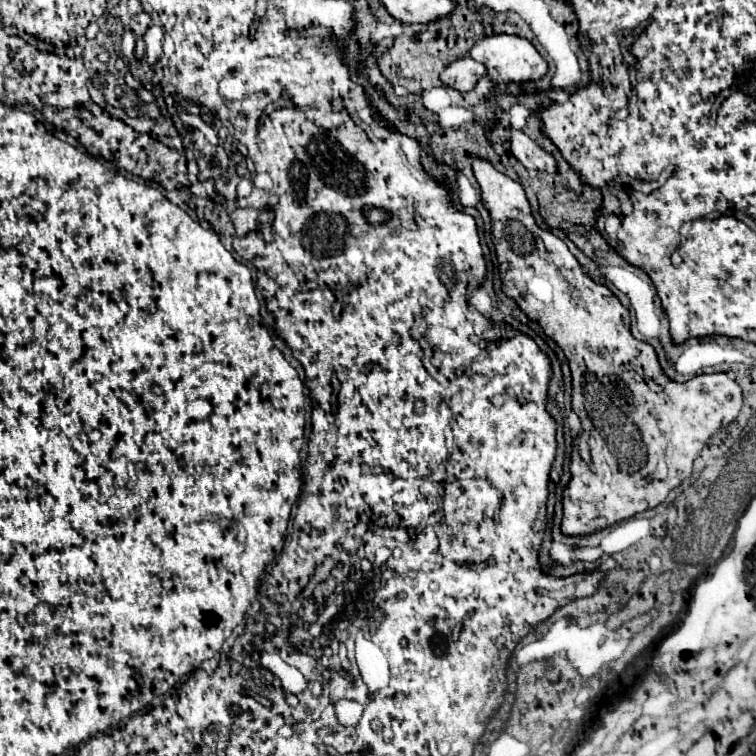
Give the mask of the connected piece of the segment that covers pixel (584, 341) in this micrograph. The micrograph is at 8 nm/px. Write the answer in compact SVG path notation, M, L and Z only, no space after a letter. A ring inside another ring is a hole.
M474 158L472 168L482 190L482 202L492 218L492 242L500 262L502 290L518 302L528 318L538 320L544 334L564 350L572 370L574 412L580 420L590 420L592 424L592 468L584 466L584 472L576 474L574 484L568 484L568 490L564 492L562 532L570 536L592 534L662 504L668 492L690 476L692 462L710 436L736 420L742 406L742 390L738 382L726 372L700 374L682 384L666 378L656 350L648 342L636 340L630 334L628 308L620 304L610 288L594 282L586 274L562 238L554 236L550 230L542 230L534 222L524 188L482 158ZM528 280L536 280L536 290L530 288Z

